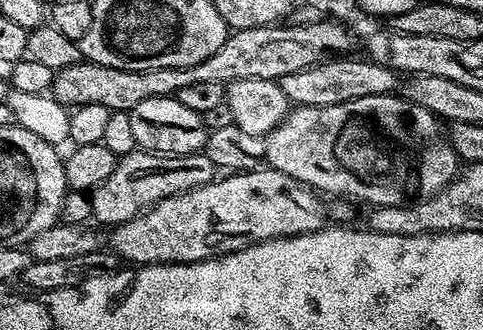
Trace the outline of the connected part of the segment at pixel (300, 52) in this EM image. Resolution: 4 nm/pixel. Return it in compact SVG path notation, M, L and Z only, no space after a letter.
M321 20L318 24L285 26L259 26L236 29L211 58L186 68L160 68L159 70L115 70L115 66L99 66L78 62L56 73L51 95L70 109L94 104L107 106L110 113L129 112L139 102L160 96L176 97L183 86L191 82L228 82L239 78L267 78L280 81L287 74L307 70L328 60L345 58L353 48L353 36L337 20Z

